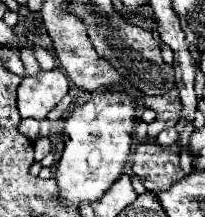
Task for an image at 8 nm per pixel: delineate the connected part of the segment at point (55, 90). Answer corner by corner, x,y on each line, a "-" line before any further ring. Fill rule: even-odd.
39,71
33,77
23,77
21,85
17,87
17,109
21,117
31,117
43,121
47,113
67,95
67,77
63,71

